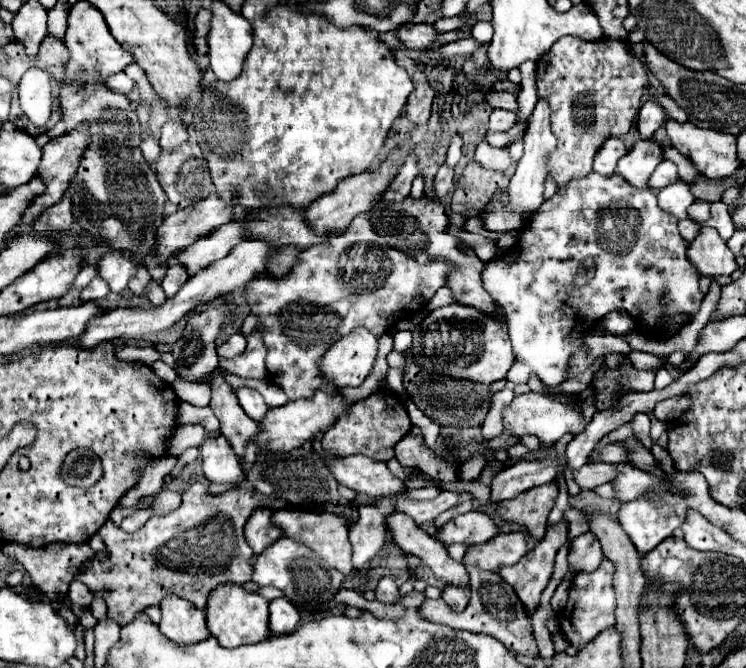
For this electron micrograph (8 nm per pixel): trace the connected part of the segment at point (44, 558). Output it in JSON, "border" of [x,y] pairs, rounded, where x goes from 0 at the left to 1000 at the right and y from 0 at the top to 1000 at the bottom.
{"border":[[[7,811],[4,814],[4,826],[15,829],[17,838],[23,838],[36,859],[42,862],[44,874],[68,898],[79,898],[90,889],[92,874],[101,868],[101,850],[106,850],[106,844],[111,844],[111,838],[119,838],[122,832],[127,832],[127,826],[119,820],[119,814],[66,814],[58,820],[39,820],[31,814],[17,814],[17,811]]]}

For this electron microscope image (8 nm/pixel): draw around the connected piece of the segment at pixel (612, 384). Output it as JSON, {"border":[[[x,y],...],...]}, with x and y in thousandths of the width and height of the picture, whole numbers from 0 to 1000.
{"border":[[[814,530],[808,545],[814,551],[811,563],[806,566],[800,560],[800,566],[795,569],[798,599],[800,599],[798,605],[800,605],[803,614],[819,611],[835,587],[843,587],[843,584],[875,584],[878,557],[875,554],[867,554],[867,557],[851,554],[840,533]]]}

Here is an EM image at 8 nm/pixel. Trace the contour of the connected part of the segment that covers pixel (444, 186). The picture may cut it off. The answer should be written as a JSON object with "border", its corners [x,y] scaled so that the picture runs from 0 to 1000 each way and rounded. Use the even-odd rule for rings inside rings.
{"border":[[[594,246],[583,263],[583,281],[586,281],[586,293],[594,293],[602,287],[602,281],[607,278],[607,263],[610,263],[610,254],[602,251],[599,246]]]}

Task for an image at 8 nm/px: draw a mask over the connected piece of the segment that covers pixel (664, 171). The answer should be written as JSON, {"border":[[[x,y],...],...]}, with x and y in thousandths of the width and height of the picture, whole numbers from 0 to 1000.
{"border":[[[889,240],[889,243],[878,251],[878,257],[873,260],[867,278],[875,281],[875,284],[886,284],[886,281],[891,281],[894,275],[902,275],[908,266],[910,266],[910,263],[908,263],[908,249],[905,249],[899,240]]]}

